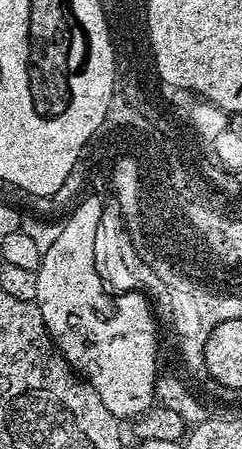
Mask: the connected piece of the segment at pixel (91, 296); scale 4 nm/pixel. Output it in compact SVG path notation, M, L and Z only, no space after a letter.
M84 196L79 201L77 211L73 211L62 222L63 230L56 235L51 241L51 246L48 244L43 250L43 262L40 263L37 270L37 299L35 304L39 306L41 311L41 319L45 319L45 327L49 331L49 335L55 341L55 346L63 353L64 359L68 361L71 368L76 373L82 375L97 391L97 395L101 395L101 403L105 403L105 407L109 407L109 411L114 417L120 419L134 419L141 416L145 410L152 408L153 402L156 400L155 396L155 382L157 374L160 372L159 365L155 360L159 357L159 337L155 334L155 327L157 328L156 316L149 304L148 298L142 292L116 292L112 295L105 288L105 282L99 277L98 271L94 267L94 239L97 234L97 225L101 222L102 209L104 204L102 196Z

